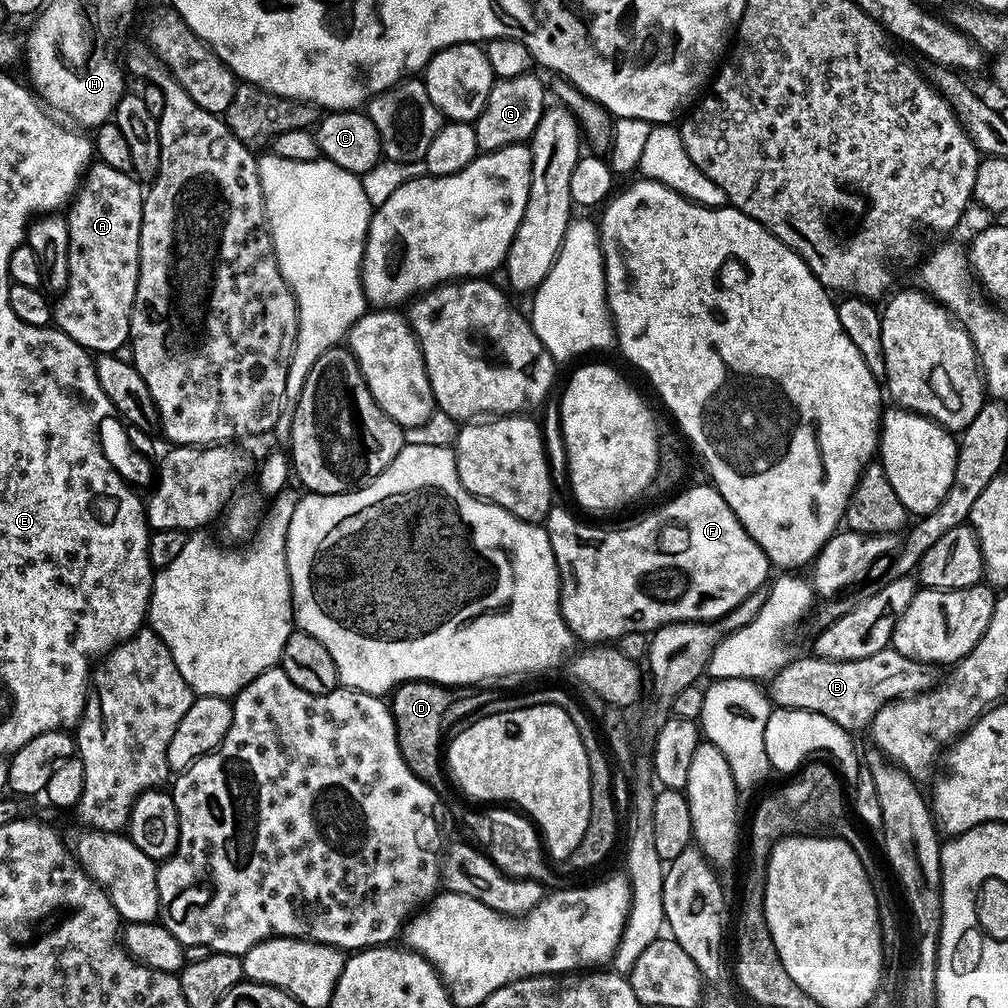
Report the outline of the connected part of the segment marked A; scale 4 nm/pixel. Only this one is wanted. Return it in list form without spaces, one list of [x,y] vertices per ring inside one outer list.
[[[99,162],[93,163],[84,173],[75,196],[70,201],[70,207],[66,212],[68,222],[68,283],[63,289],[60,301],[54,304],[54,324],[61,332],[64,332],[74,342],[78,342],[83,348],[92,354],[115,354],[120,347],[127,345],[128,331],[130,330],[130,318],[132,317],[132,303],[136,293],[136,284],[140,281],[140,227],[142,226],[142,210],[144,209],[145,189],[141,181],[135,175],[114,170],[114,166],[106,166]]]

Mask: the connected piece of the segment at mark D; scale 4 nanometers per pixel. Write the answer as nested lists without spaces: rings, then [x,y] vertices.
[[[409,680],[391,693],[390,707],[396,723],[396,737],[402,758],[406,766],[419,780],[432,788],[443,789],[446,780],[446,764],[442,759],[442,749],[446,744],[444,723],[452,712],[452,707],[459,702],[460,696],[455,687],[434,684],[427,680]]]

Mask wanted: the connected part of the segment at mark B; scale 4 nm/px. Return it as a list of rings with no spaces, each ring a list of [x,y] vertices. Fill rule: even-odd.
[[[889,646],[878,654],[870,654],[870,658],[857,660],[827,660],[815,654],[794,658],[777,676],[771,677],[770,699],[777,708],[801,708],[822,714],[846,731],[856,734],[859,728],[867,729],[880,710],[892,700],[900,700],[903,696],[915,696],[917,692],[928,692],[935,688],[942,679],[941,669],[935,664],[926,664],[923,660],[896,651]]]

